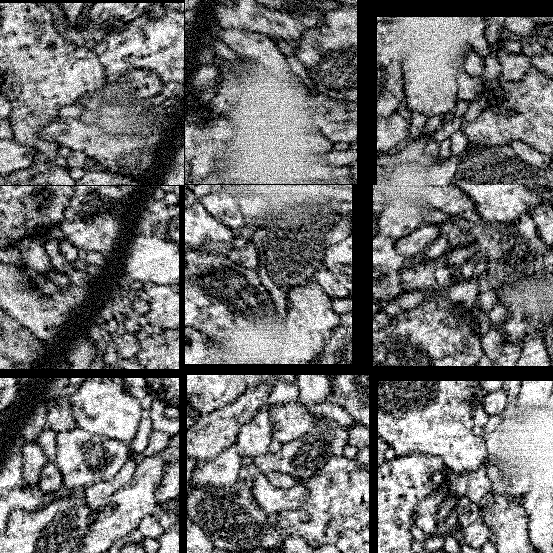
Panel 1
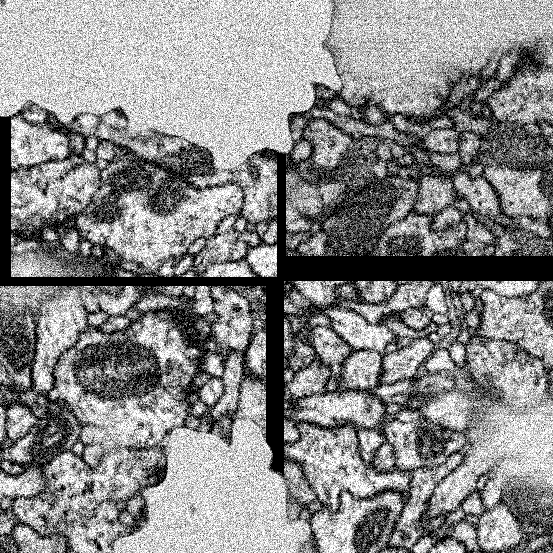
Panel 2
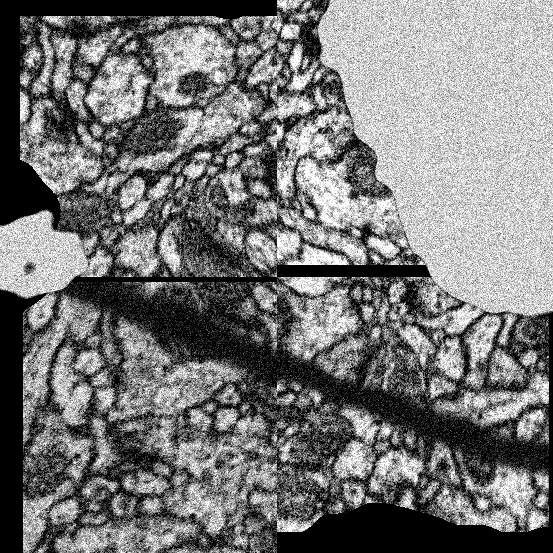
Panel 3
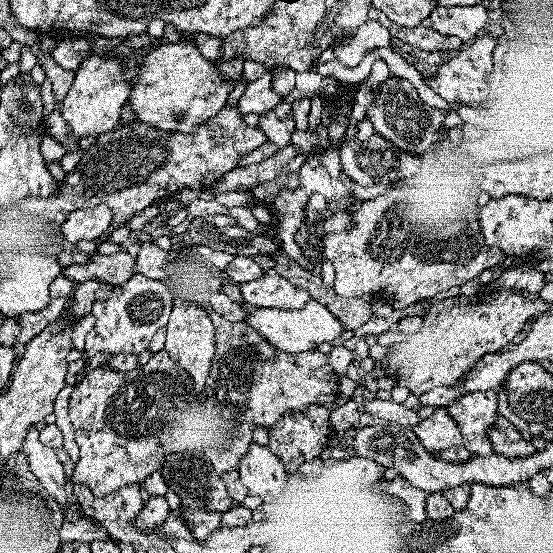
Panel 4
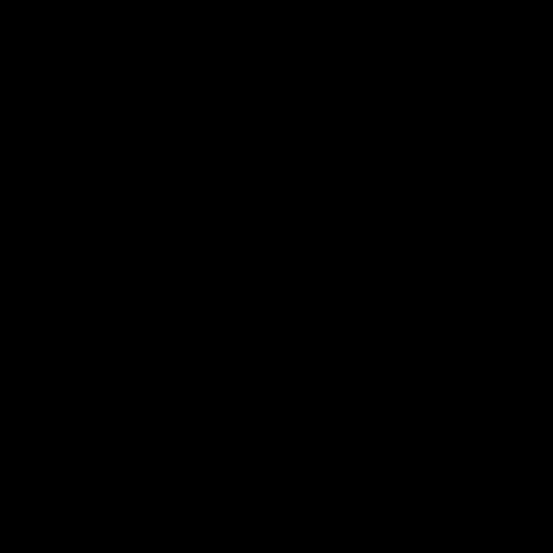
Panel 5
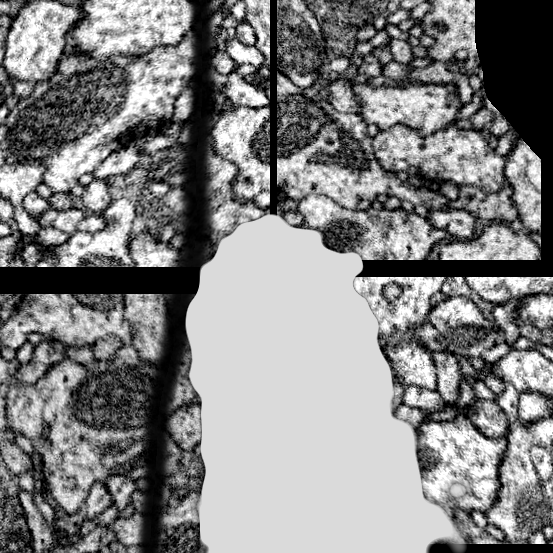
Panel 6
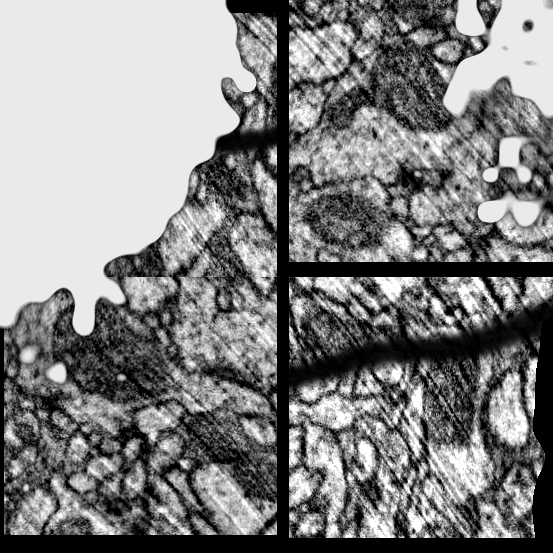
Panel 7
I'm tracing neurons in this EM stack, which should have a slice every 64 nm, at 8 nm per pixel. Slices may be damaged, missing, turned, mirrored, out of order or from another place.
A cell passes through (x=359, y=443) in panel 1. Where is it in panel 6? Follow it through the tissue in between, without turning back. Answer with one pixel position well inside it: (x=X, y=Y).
(x=120, y=487)

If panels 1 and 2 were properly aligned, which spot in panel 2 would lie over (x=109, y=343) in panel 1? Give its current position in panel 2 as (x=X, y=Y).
(x=438, y=345)

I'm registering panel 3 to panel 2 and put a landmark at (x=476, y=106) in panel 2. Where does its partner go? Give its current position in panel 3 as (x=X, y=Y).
(x=110, y=165)

